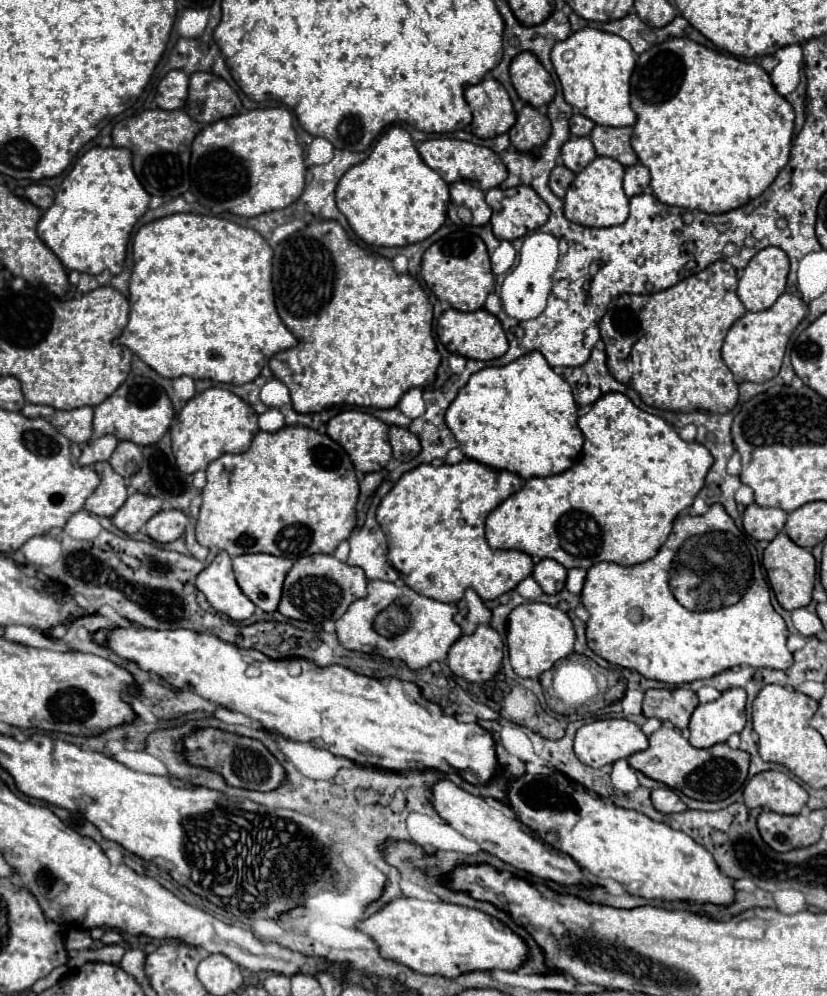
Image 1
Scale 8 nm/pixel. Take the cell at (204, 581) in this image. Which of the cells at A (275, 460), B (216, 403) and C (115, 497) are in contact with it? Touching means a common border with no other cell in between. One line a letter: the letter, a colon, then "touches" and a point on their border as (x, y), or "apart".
A: touches (225, 551)
B: apart
C: apart

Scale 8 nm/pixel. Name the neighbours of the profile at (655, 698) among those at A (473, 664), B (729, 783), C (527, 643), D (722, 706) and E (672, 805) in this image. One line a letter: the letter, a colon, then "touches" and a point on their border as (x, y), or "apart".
A: apart
B: touches (674, 726)
C: apart
D: touches (690, 716)
E: apart

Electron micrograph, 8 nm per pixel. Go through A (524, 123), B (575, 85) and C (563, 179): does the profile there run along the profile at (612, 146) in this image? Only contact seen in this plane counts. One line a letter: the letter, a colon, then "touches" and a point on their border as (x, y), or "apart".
A: apart
B: touches (614, 126)
C: apart

